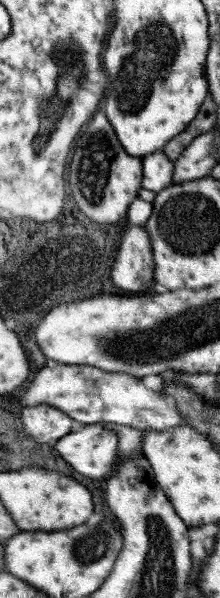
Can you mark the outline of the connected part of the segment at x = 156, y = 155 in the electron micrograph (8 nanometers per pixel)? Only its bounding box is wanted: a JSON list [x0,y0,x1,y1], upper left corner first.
[140,151,174,193]

